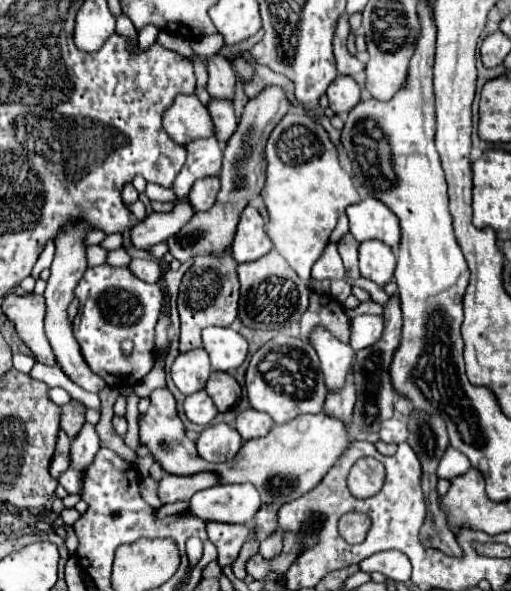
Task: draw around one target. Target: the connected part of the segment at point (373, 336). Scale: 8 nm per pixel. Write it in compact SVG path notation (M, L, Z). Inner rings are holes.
M355 316L351 320L351 346L353 350L361 350L373 346L383 334L385 318L383 316Z

